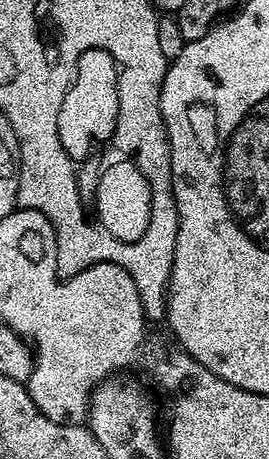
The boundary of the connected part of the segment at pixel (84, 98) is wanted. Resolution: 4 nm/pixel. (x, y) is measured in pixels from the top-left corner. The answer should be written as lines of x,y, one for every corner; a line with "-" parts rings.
84,51
80,55
69,89
60,105
58,116
59,141
73,162
80,163
81,160
87,158
96,141
108,142
112,138
114,129
117,127
119,75
116,59
113,57
104,54
97,55
94,51

